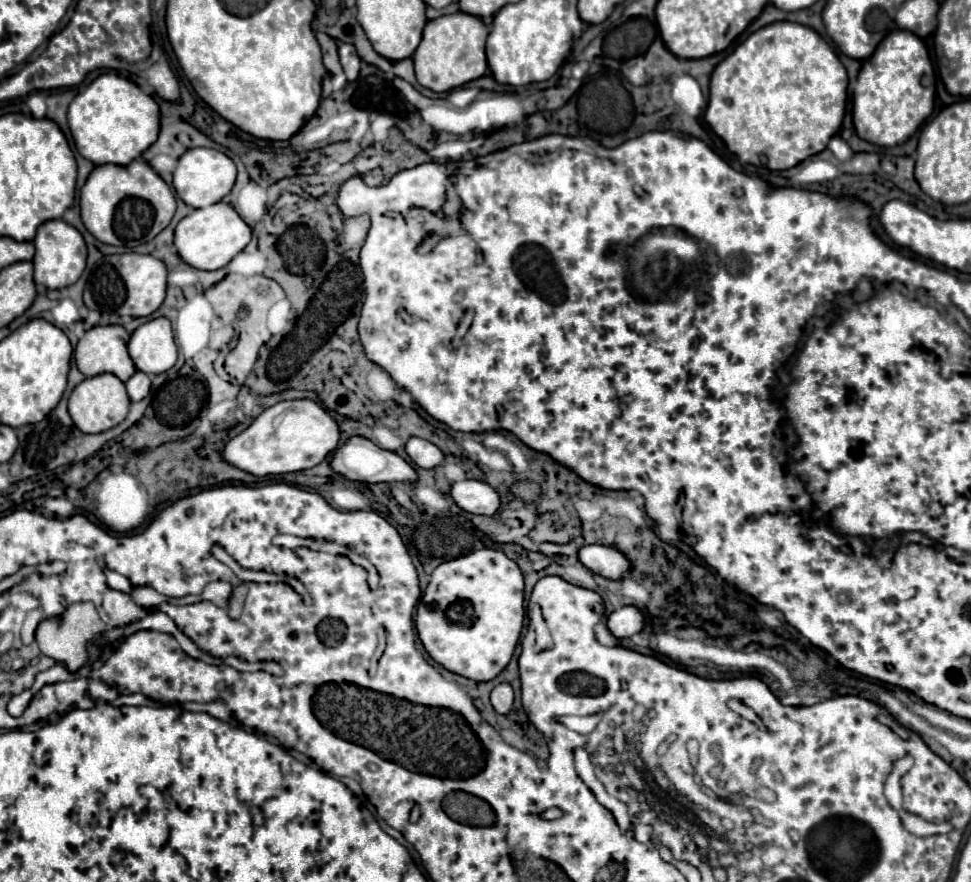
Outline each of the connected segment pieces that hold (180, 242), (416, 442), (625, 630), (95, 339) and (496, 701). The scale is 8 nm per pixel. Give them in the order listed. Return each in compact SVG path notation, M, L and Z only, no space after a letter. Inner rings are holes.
M219 201L203 209L195 209L191 215L183 217L175 227L175 247L181 261L203 271L215 271L225 267L239 251L245 249L249 241L251 241L251 227L225 201Z
M411 437L405 443L405 451L409 455L409 459L423 469L433 469L443 461L443 453L437 445L433 445L431 441L419 439L419 437Z
M621 607L607 617L607 627L619 639L631 637L643 629L643 615L637 607Z
M121 325L93 327L85 331L75 347L77 369L85 377L113 373L127 381L135 373L135 365L127 353L129 333Z
M501 683L491 691L491 703L497 713L509 713L513 707L513 689L509 683Z

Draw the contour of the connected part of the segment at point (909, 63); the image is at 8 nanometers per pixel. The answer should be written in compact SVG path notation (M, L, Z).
M897 29L879 47L873 57L865 59L856 83L850 83L847 94L853 102L853 125L861 139L871 145L895 147L905 143L922 128L935 106L935 75L927 47L911 31Z

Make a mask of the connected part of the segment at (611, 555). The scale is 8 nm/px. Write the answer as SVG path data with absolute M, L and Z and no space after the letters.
M583 545L579 549L579 561L593 573L607 579L621 579L629 573L629 561L623 553L605 545Z

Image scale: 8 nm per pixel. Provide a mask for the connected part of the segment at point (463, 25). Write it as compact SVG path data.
M459 11L429 21L423 31L423 41L413 55L415 75L419 83L435 93L445 93L473 79L483 77L487 73L485 39L487 39L487 27L475 15Z

